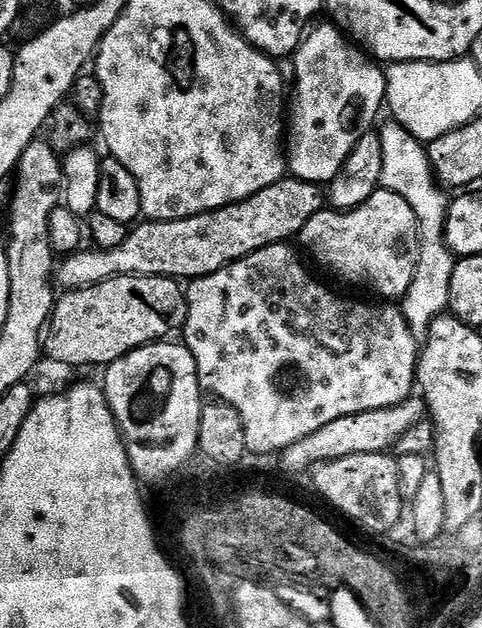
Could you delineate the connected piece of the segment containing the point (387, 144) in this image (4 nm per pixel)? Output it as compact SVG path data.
M388 123L385 129L381 128L379 135L382 143L381 186L402 195L402 199L414 207L416 225L420 229L420 254L416 260L414 279L402 299L402 312L413 336L423 339L428 336L430 323L434 323L436 317L445 316L450 299L450 275L454 275L457 263L457 258L452 257L444 242L450 197L438 184L428 162L428 150L421 142L395 123Z

